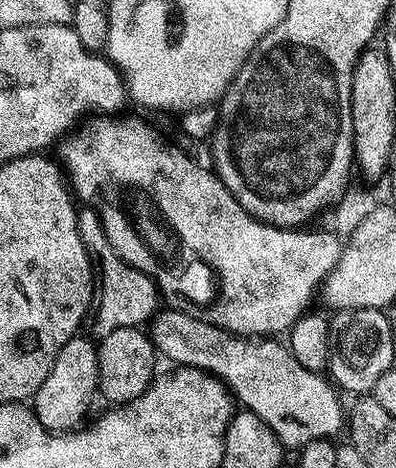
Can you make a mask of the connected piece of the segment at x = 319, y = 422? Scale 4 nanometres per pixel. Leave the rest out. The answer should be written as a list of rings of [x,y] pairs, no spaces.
[[[165,307],[165,310],[162,308],[148,322],[147,334],[153,342],[154,350],[160,356],[162,353],[167,360],[173,361],[169,363],[177,367],[190,365],[193,369],[203,369],[226,382],[230,394],[240,404],[242,401],[245,404],[242,406],[248,412],[259,415],[259,419],[263,419],[263,423],[267,423],[267,427],[271,427],[273,434],[280,439],[282,446],[300,447],[320,437],[333,439],[336,438],[336,433],[343,429],[343,411],[341,415],[341,401],[337,398],[338,390],[324,376],[307,371],[303,363],[299,363],[299,359],[295,359],[282,342],[281,345],[277,342],[280,340],[246,339],[244,336],[229,333],[186,313],[180,313],[178,309],[172,307]]]

